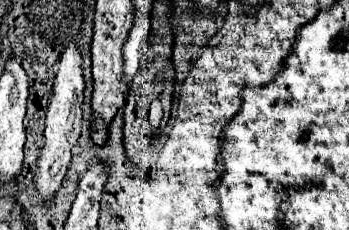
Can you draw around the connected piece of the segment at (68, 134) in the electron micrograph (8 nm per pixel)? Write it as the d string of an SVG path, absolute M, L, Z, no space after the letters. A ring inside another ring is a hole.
M74 42L68 44L68 48L64 50L60 64L58 64L58 74L54 78L54 98L50 102L50 108L46 112L46 130L44 130L44 138L46 144L40 150L40 158L36 162L36 174L34 174L34 186L40 194L40 198L44 200L44 204L48 204L54 194L58 192L62 178L68 170L70 164L70 150L72 146L78 142L80 136L80 120L82 120L82 100L84 100L84 78L82 78L82 56L80 50Z

